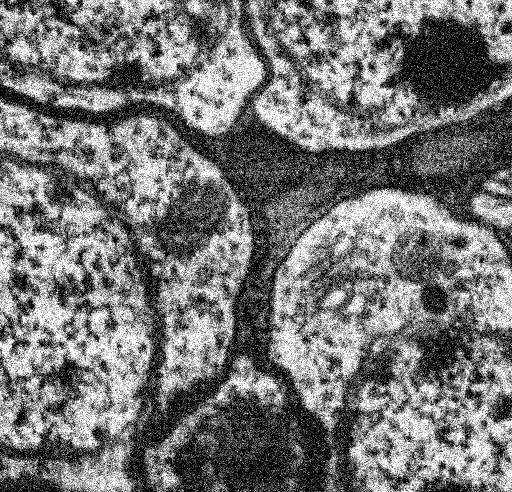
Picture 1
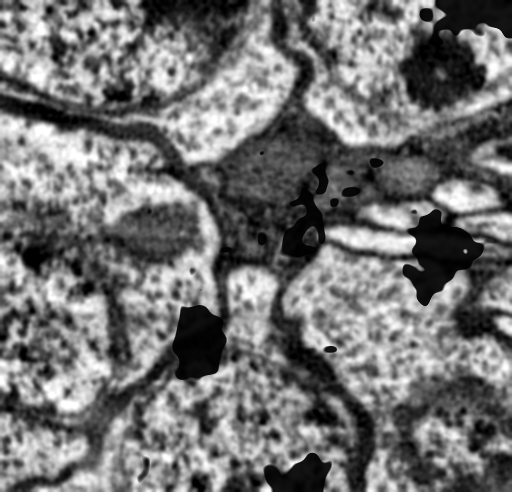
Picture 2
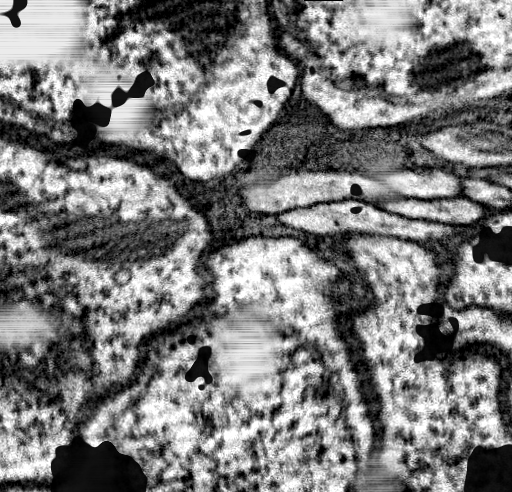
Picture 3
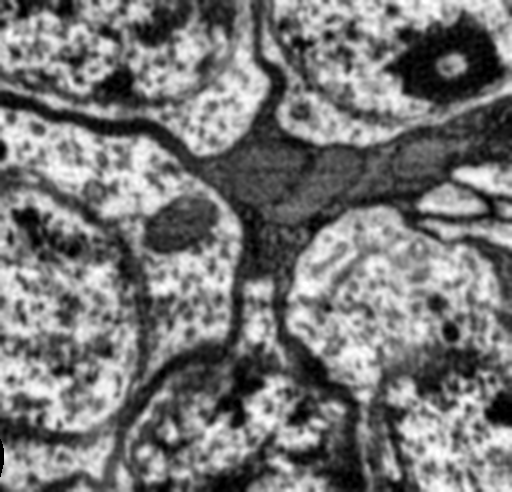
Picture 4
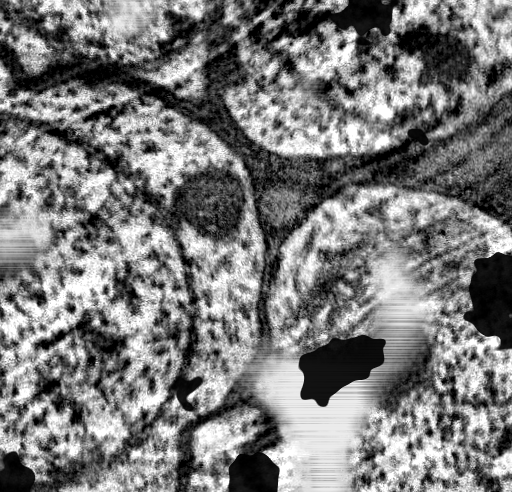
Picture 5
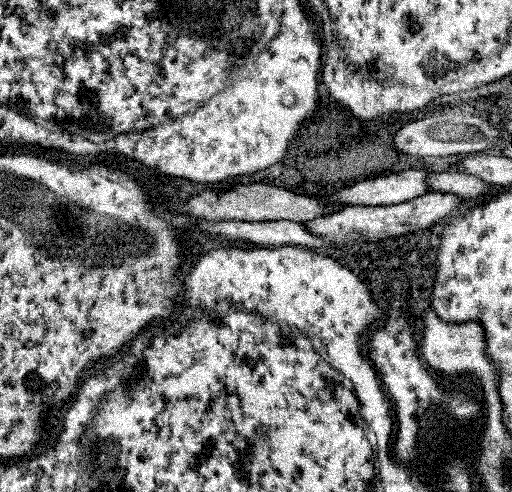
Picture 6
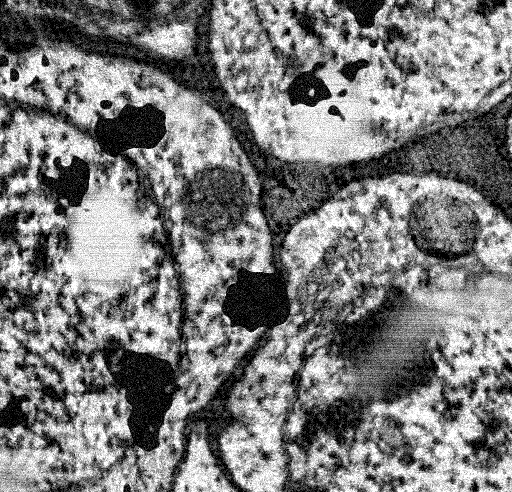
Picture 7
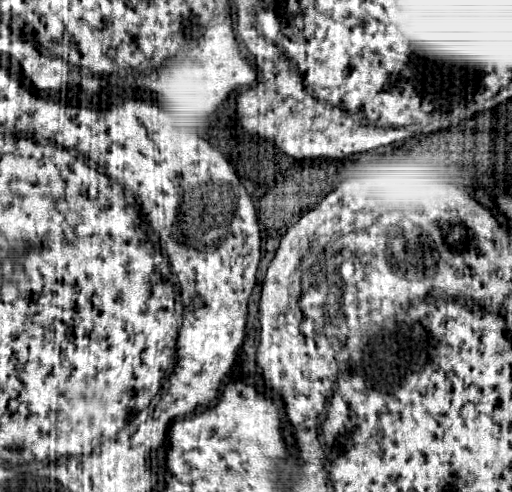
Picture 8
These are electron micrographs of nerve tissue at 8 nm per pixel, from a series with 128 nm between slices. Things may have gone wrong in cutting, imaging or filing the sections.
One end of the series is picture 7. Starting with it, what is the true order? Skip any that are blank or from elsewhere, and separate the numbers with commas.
7, 5, 8, 1, 4, 2, 3, 6

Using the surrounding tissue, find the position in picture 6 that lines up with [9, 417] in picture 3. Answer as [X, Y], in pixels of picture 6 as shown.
[11, 404]

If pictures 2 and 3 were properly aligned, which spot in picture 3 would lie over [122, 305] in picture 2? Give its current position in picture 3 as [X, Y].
[116, 301]

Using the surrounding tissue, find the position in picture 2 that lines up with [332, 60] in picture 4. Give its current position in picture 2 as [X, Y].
[342, 52]

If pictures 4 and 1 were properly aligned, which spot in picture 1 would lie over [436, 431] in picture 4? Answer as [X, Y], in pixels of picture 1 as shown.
[434, 430]

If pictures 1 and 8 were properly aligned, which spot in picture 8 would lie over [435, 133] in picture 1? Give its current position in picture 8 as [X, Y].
[430, 132]

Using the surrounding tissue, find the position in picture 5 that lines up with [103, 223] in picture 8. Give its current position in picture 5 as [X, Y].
[96, 214]

